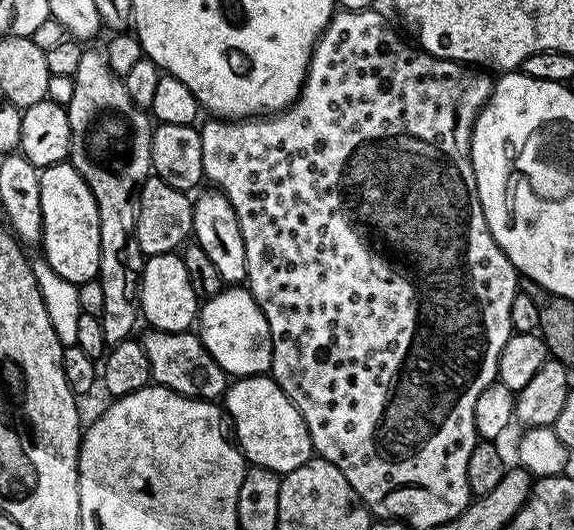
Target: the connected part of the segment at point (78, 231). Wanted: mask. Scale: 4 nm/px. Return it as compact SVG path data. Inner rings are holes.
M70 162L42 169L41 206L43 207L42 259L61 278L76 286L96 279L101 262L101 226L97 202L81 174Z

